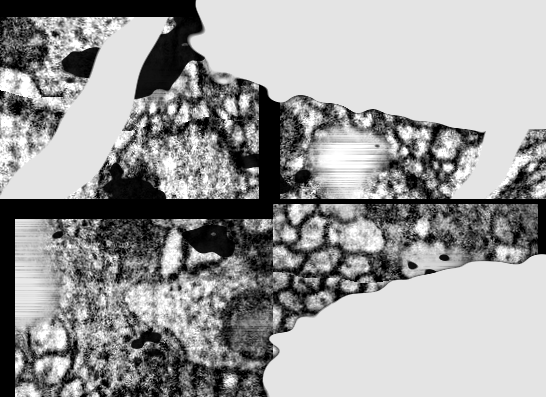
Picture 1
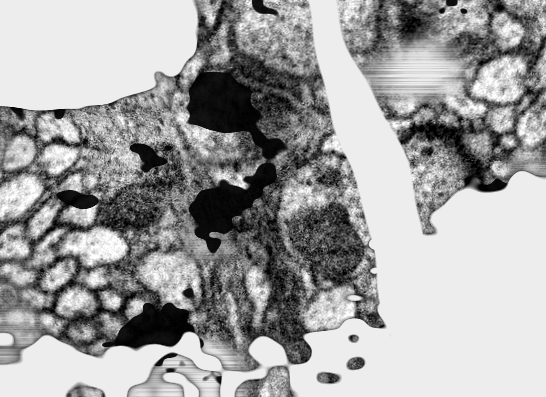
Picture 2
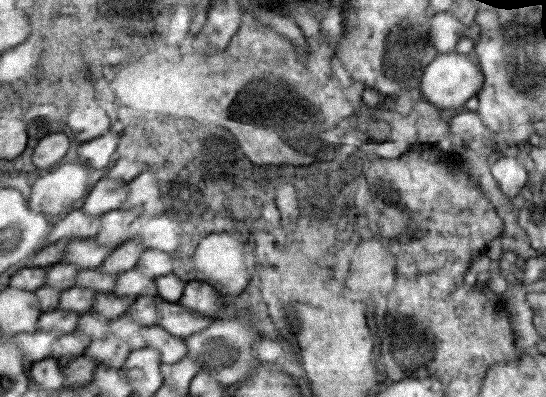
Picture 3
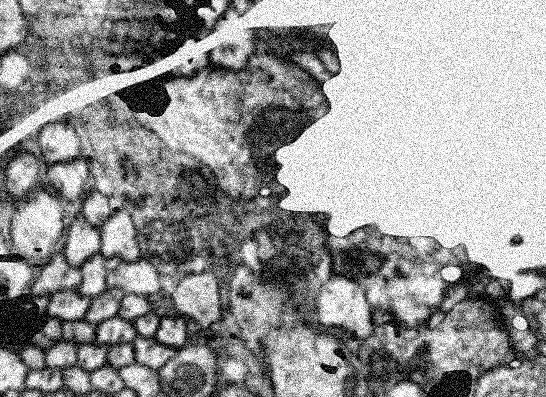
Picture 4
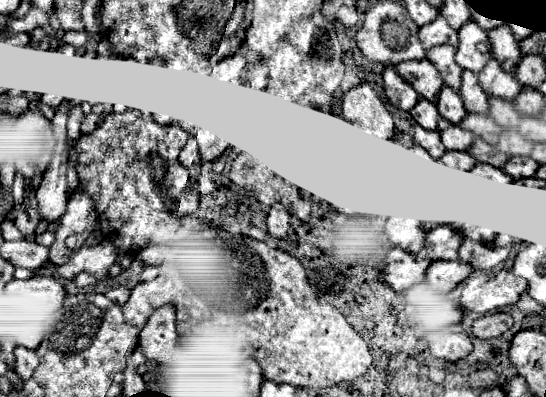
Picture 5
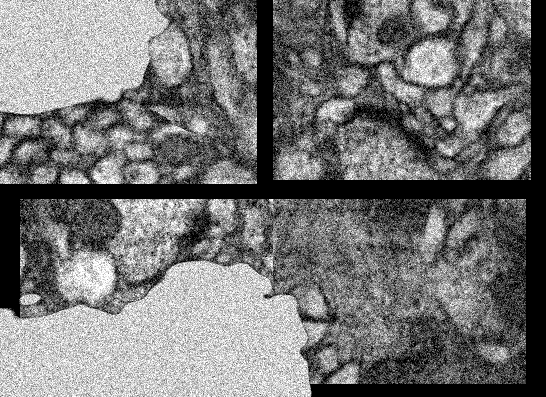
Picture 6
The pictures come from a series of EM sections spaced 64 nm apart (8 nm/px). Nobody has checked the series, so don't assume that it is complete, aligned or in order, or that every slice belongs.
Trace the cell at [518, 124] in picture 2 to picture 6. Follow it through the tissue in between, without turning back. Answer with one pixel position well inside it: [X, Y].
[474, 114]

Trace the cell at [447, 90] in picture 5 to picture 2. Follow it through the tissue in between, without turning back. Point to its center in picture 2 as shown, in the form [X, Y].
[80, 334]

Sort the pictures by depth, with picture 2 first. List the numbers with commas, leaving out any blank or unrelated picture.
2, 6, 1, 4, 3, 5

